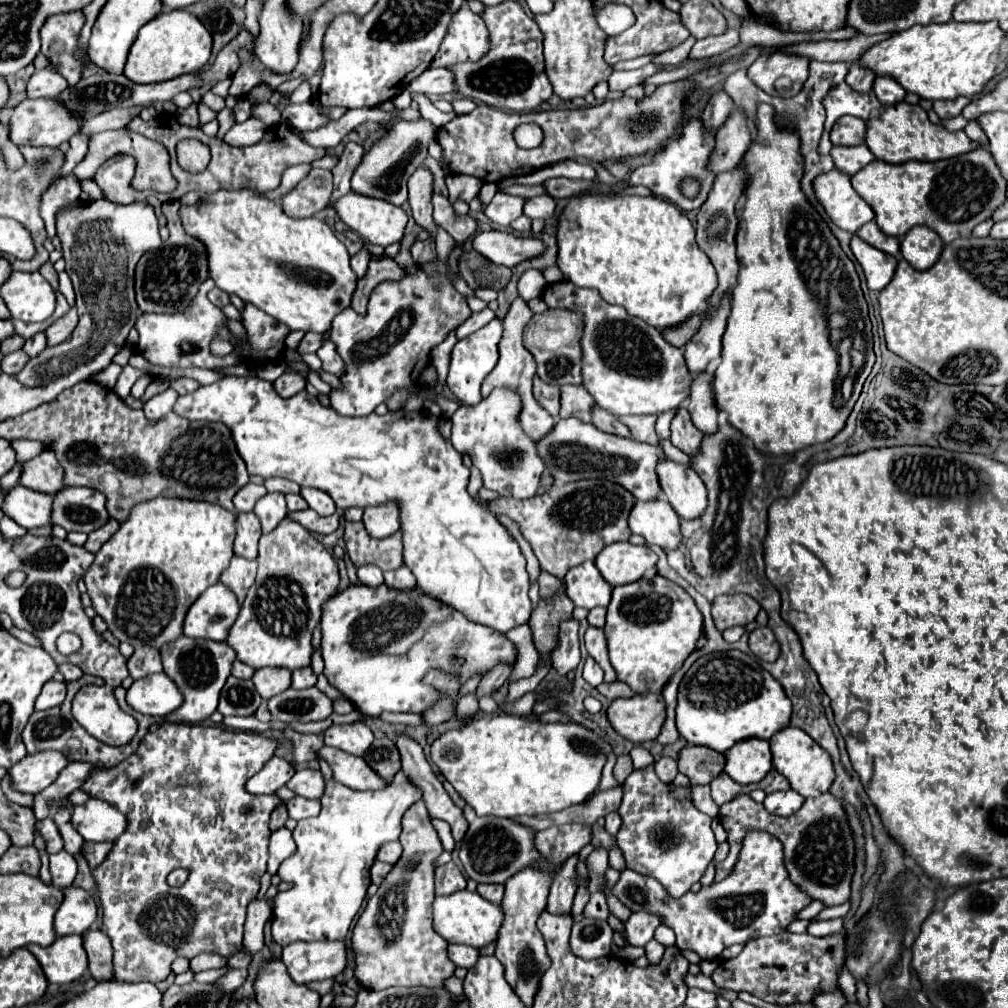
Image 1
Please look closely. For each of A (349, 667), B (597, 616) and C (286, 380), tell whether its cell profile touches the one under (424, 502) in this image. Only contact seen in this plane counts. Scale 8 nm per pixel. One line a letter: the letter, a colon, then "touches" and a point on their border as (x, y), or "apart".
A: touches (459, 612)
B: apart
C: touches (281, 395)

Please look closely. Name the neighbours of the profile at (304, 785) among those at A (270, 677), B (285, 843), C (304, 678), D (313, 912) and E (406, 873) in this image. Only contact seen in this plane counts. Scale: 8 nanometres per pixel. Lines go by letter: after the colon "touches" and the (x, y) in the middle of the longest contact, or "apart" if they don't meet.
A: apart
B: apart
C: apart
D: touches (323, 791)
E: apart

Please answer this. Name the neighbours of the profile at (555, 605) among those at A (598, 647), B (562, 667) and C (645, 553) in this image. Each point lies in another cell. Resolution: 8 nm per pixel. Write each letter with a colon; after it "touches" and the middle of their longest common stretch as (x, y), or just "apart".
A: apart
B: touches (557, 637)
C: apart

